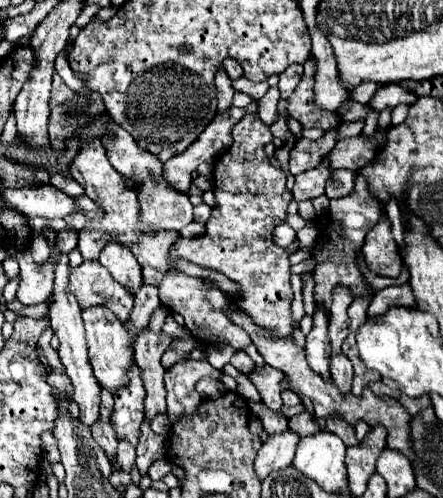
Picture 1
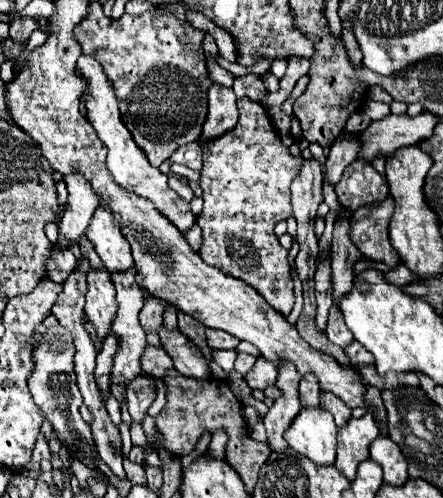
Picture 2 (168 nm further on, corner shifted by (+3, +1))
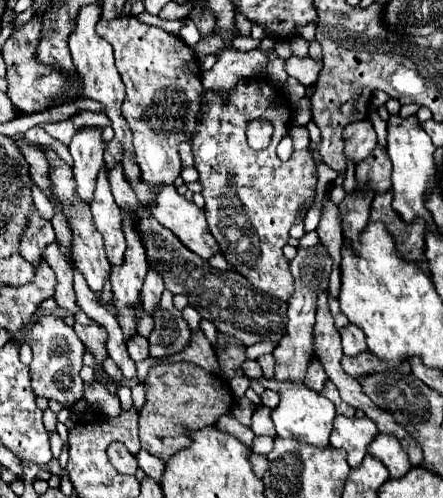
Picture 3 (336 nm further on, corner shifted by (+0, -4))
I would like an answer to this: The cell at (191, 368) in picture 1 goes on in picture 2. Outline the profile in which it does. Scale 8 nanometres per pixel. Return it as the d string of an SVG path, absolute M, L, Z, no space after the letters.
M154 346L146 348L146 352L142 356L142 364L144 364L144 372L150 372L160 382L164 382L166 374L170 370L174 370L172 358L162 348L154 348Z

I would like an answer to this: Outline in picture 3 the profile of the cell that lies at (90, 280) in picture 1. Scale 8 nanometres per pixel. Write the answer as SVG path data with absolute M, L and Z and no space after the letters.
M33 211L27 221L27 229L21 235L19 251L29 263L35 263L41 261L41 253L51 241L55 241L55 231L51 227L51 221L43 219L41 213Z

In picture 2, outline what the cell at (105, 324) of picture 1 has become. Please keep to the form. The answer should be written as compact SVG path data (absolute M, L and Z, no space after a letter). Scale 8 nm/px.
M90 270L88 272L88 294L86 294L86 318L96 330L96 338L102 342L110 334L112 320L116 318L116 292L110 280L110 272Z

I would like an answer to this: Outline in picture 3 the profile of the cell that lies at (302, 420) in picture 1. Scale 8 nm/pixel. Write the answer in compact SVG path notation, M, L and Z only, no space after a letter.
M313 359L311 365L309 365L309 369L307 369L307 375L305 375L307 387L311 387L313 391L321 391L325 381L327 381L327 373L325 373L321 361L319 359Z

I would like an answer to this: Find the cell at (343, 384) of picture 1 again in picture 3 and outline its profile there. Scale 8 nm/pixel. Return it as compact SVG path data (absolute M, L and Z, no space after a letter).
M329 295L329 305L331 305L331 313L333 313L333 317L335 317L335 327L337 327L337 329L345 327L349 321L347 321L347 317L343 315L343 311L339 309L339 303L337 303L337 299L335 299L333 295Z

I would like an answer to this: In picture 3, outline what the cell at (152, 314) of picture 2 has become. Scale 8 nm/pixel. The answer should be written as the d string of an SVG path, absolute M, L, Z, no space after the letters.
M149 267L145 281L143 281L143 287L141 287L141 301L143 301L143 307L147 313L151 313L151 309L155 309L155 305L159 303L163 289L165 287L163 287L161 273L155 267Z

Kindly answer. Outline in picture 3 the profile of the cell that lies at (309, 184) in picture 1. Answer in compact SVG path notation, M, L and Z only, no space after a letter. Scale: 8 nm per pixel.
M367 119L347 125L347 129L343 131L343 139L345 139L345 157L353 159L357 163L363 157L367 157L371 153L371 149L377 147L375 129L373 129L371 121L367 121Z

